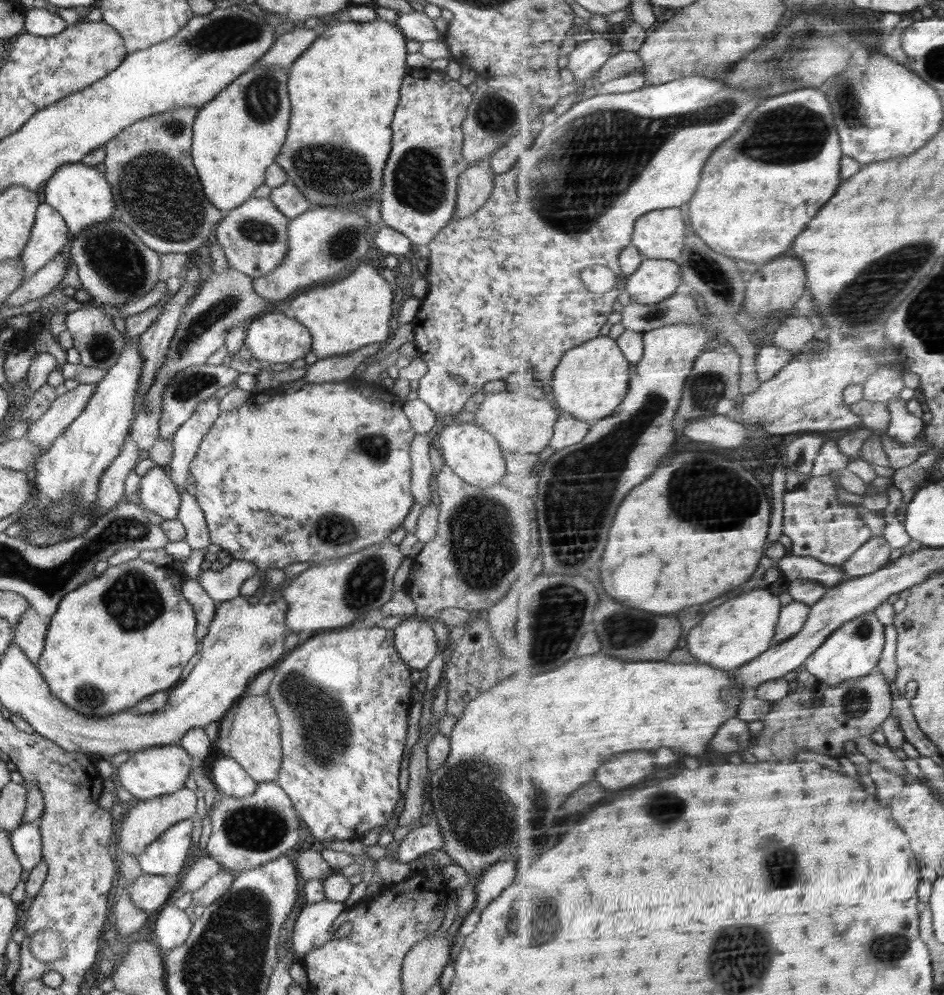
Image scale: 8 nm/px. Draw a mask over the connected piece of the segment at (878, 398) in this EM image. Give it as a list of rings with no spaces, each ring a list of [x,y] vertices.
[[[881,366],[879,371],[870,376],[865,383],[863,399],[888,405],[902,394],[904,388],[906,388],[906,382],[902,373],[895,371],[892,367]]]

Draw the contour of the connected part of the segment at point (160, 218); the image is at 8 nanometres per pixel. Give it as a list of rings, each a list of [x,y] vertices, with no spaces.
[[[183,107],[172,109],[166,113],[158,113],[153,116],[145,117],[143,120],[138,120],[134,124],[127,126],[119,136],[112,138],[105,146],[105,159],[103,160],[106,172],[103,173],[108,184],[111,184],[112,194],[116,203],[116,216],[119,220],[126,224],[132,232],[138,235],[138,238],[154,252],[161,254],[170,253],[189,253],[193,255],[194,250],[199,246],[208,242],[208,236],[212,234],[218,222],[223,219],[224,212],[214,207],[204,194],[196,167],[193,165],[191,157],[192,142],[193,142],[193,124],[196,118],[197,110],[193,107]]]

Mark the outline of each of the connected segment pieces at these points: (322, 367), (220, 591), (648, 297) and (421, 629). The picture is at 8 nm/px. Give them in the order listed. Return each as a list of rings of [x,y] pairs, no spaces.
[[[394,334],[383,343],[369,344],[345,356],[338,358],[322,358],[307,367],[303,379],[307,383],[318,384],[332,382],[332,380],[344,380],[352,374],[359,373],[357,368],[362,362],[368,361],[371,356],[378,354],[383,347],[390,342]]]
[[[234,559],[225,562],[221,571],[212,571],[205,565],[196,582],[216,604],[221,604],[240,596],[242,584],[250,576],[256,576],[257,571],[262,570],[250,562]]]
[[[647,258],[638,272],[623,279],[622,286],[635,302],[658,304],[674,296],[683,280],[683,268],[677,260]]]
[[[406,617],[392,632],[399,657],[411,669],[426,669],[438,652],[438,640],[430,621],[420,617]]]

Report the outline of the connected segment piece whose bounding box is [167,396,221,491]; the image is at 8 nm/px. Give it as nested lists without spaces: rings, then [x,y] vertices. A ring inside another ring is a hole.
[[[214,396],[202,401],[192,416],[173,434],[173,455],[167,473],[178,490],[186,491],[184,484],[190,474],[190,463],[198,452],[202,437],[221,413],[218,403],[219,400]]]

